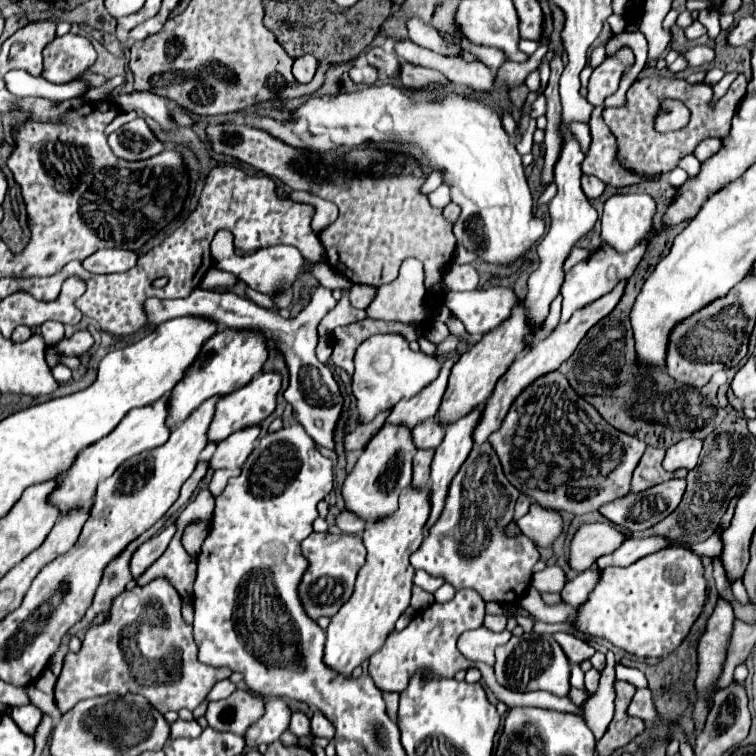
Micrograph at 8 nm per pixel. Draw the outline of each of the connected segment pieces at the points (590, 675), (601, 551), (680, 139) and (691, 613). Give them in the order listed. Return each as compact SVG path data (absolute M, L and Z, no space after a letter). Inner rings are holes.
M591 668L585 673L584 683L587 691L593 693L597 690L600 680L600 672L595 668Z
M611 522L603 524L583 524L573 542L571 542L571 558L569 564L577 572L587 570L597 558L617 550L629 536L623 534Z
M653 76L653 78L641 78L635 80L633 86L627 90L627 106L625 108L605 108L603 120L611 128L613 136L617 138L617 162L639 176L653 176L661 172L671 172L679 166L679 162L691 154L697 144L705 138L725 138L731 130L731 118L735 110L739 108L743 96L745 96L747 80L745 76L737 76L727 94L715 104L715 108L709 108L713 90L705 84L691 84L683 78L675 76ZM667 98L681 100L691 110L691 120L685 128L677 132L657 132L655 130L655 118L661 110L661 102Z
M669 546L627 568L605 568L597 588L577 612L563 602L547 606L533 586L529 586L529 592L521 598L519 606L531 612L537 622L573 622L583 634L609 640L629 654L659 658L677 650L699 618L707 598L703 572L705 568L699 556L687 548Z

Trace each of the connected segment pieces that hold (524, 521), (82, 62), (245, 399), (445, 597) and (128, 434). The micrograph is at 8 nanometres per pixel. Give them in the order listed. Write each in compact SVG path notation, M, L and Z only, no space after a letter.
M537 502L531 504L529 512L521 520L517 520L517 526L525 536L529 536L537 546L543 548L551 548L553 542L563 534L561 514Z
M77 34L57 36L43 50L42 77L55 84L67 83L97 60L97 52L89 38Z
M271 372L271 374L259 374L259 378L253 378L247 386L219 398L213 422L207 432L207 440L217 444L237 430L243 430L249 426L259 426L275 410L275 396L277 396L279 388L281 388L281 376L277 372Z
M445 582L441 588L435 592L435 600L437 600L438 603L446 603L454 597L455 593L455 588L453 588L451 584Z
M163 396L161 400L147 404L145 408L137 408L133 412L129 412L129 416L125 416L125 420L121 420L121 424L117 426L115 432L109 432L109 436L105 436L105 440L99 440L97 444L91 444L89 448L83 448L77 454L77 460L59 476L55 476L53 480L57 482L57 488L53 488L53 492L49 494L49 504L59 508L61 514L73 512L77 508L83 508L85 504L89 504L89 500L93 500L97 484L105 478L109 478L115 468L119 464L123 464L125 460L145 452L145 450L153 450L161 444L167 442L169 438L169 430L165 426L165 418L167 418L167 396Z

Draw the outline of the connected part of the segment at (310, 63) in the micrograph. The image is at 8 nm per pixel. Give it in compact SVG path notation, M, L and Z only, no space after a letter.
M311 54L299 56L299 58L295 58L295 64L293 64L293 76L303 84L311 82L317 66L319 66L319 62L315 60L315 56L311 56Z

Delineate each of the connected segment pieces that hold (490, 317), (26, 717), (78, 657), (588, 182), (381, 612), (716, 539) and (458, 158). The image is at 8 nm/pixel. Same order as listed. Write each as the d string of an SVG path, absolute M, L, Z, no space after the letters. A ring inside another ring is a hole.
M493 286L487 290L471 292L447 292L447 306L465 324L469 334L483 336L489 330L501 326L521 304L521 298L513 288Z
M29 704L29 708L25 710L27 706L19 706L19 708L11 708L11 718L15 720L17 726L21 726L23 732L29 732L31 736L35 734L35 728L37 724L41 722L41 716L43 716L41 710L33 704Z
M163 578L147 586L125 590L109 610L109 620L91 626L77 654L67 654L59 680L55 684L55 702L61 714L71 710L79 700L103 694L143 694L161 714L180 710L179 718L194 719L192 711L211 692L215 682L229 678L229 668L205 666L197 660L191 626L181 618L181 596ZM161 660L161 664L155 664Z
M585 174L581 176L581 186L589 198L599 198L603 194L603 188L605 188L605 184L599 182L595 176L585 176Z
M411 488L401 496L399 508L393 512L393 516L365 528L363 542L367 548L367 562L357 576L353 596L339 608L327 628L323 662L337 674L349 678L353 670L363 664L363 660L373 656L373 652L383 646L387 636L395 630L397 618L407 610L415 574L413 566L409 564L409 556L421 546L429 508L429 494L413 492Z
M719 530L709 538L709 540L705 540L705 542L701 542L701 544L687 544L695 554L699 554L699 556L709 556L709 558L713 558L713 556L719 556L721 554L721 534L719 534Z
M387 84L367 86L363 90L339 94L329 100L309 98L293 114L297 120L309 122L311 134L327 134L337 146L357 146L369 140L375 146L391 146L387 150L413 152L413 156L421 156L421 164L425 164L427 168L443 168L447 172L443 182L451 186L451 200L461 206L461 216L457 218L453 232L469 252L477 254L477 258L487 264L511 266L519 262L545 234L545 220L537 218L533 212L533 196L525 178L521 156L509 134L503 130L497 112L493 112L479 100L469 100L459 94L447 94L439 104L415 104L405 92L401 92L401 88Z

